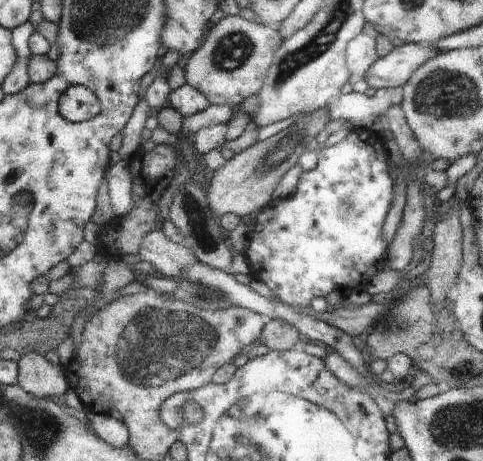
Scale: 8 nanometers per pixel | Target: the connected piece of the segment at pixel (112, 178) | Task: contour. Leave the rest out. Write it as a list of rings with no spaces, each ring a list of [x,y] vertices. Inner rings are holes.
[[[120,160],[111,167],[111,171],[107,176],[111,202],[118,217],[132,214],[137,205],[137,201],[134,199],[134,185],[132,185],[130,167],[129,161]]]

